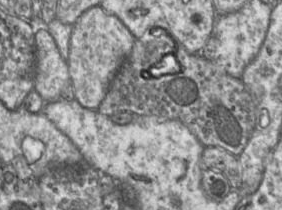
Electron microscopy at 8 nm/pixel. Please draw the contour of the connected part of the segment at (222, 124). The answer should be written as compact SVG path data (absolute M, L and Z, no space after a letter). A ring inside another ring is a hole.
M164 28L151 29L150 38L146 42L136 39L128 58L119 68L105 98L98 107L98 112L111 117L118 112L131 112L136 116L156 116L158 118L176 119L181 121L205 146L215 146L239 156L251 136L255 127L255 105L251 94L248 92L240 78L234 78L216 65L213 60L207 60L200 54L189 53L179 42L174 39ZM169 54L173 54L179 64L179 71L153 77L148 70L162 61Z

